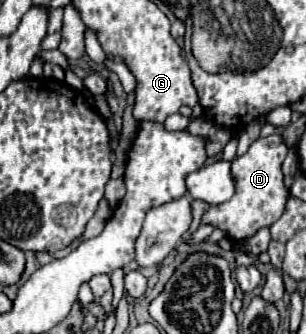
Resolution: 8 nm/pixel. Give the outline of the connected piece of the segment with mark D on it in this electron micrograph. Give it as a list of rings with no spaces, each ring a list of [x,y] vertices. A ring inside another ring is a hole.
[[[272,134],[268,138],[258,138],[252,142],[246,154],[232,160],[232,176],[236,192],[230,200],[210,206],[204,216],[202,224],[212,224],[214,228],[226,232],[228,240],[248,240],[254,236],[260,228],[270,228],[284,212],[286,200],[290,196],[288,188],[284,186],[284,174],[282,174],[282,162],[288,154],[288,146],[278,134]]]

